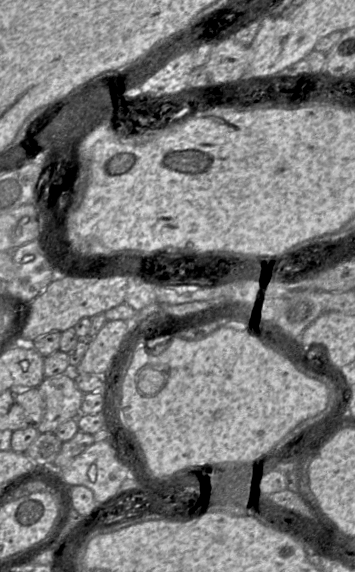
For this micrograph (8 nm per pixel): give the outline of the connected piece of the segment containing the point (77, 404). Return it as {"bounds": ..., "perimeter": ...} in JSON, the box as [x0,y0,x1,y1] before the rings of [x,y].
{"bounds":[37,370,84,433],"perimeter":[[[72,370],[45,377],[37,388],[45,402],[45,413],[37,425],[40,433],[53,433],[60,424],[81,414],[84,393],[77,387]]]}

